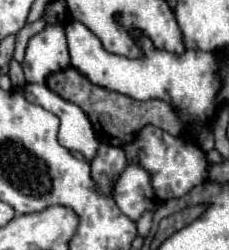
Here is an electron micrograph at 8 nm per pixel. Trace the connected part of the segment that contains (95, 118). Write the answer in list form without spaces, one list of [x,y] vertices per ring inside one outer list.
[[[66,68],[60,70],[56,74],[50,74],[46,80],[48,88],[52,92],[56,92],[58,96],[62,96],[64,100],[70,100],[72,104],[78,104],[86,116],[92,122],[92,128],[98,136],[100,142],[108,142],[112,146],[126,146],[132,142],[132,138],[148,124],[154,124],[166,132],[178,132],[176,136],[180,136],[180,124],[176,118],[176,112],[170,112],[170,104],[164,104],[162,100],[134,100],[130,96],[124,96],[120,92],[112,92],[106,88],[100,88],[96,84],[92,84],[86,76],[82,76],[76,68]]]

